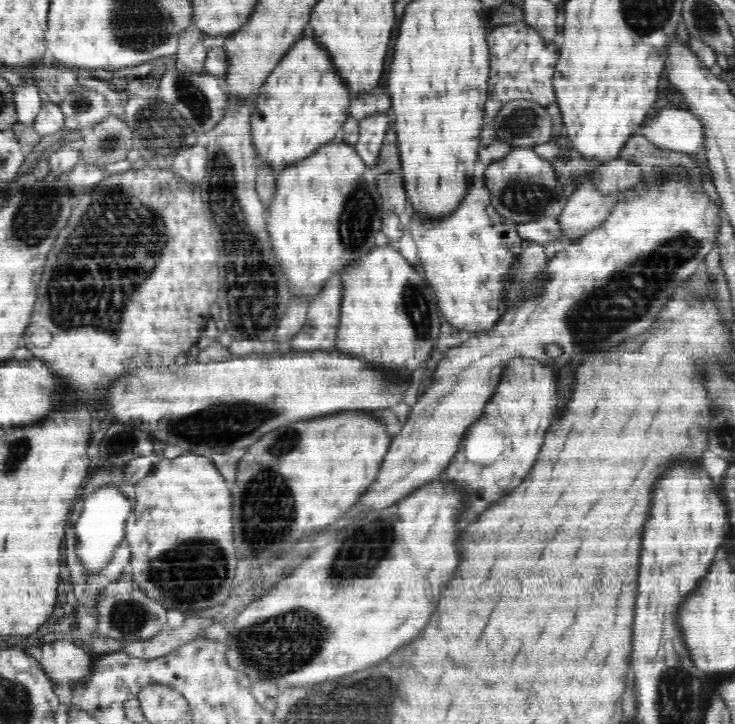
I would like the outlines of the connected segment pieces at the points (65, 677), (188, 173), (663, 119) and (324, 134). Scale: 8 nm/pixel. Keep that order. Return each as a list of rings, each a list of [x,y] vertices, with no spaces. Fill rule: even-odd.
[[[68,640],[44,644],[40,650],[42,655],[39,663],[55,683],[67,681],[72,685],[92,672],[92,658]]]
[[[201,140],[192,147],[176,154],[170,169],[183,182],[199,186],[202,179],[207,175],[208,163],[207,148]]]
[[[660,107],[648,115],[640,134],[659,150],[701,156],[705,152],[703,128],[690,111],[675,107]]]
[[[313,38],[296,42],[280,64],[271,70],[264,87],[260,88],[254,100],[256,110],[252,110],[252,136],[256,156],[276,172],[310,157],[334,138],[338,138],[344,120],[348,118],[351,94],[346,94],[346,86],[338,82],[338,74],[330,70],[330,58],[322,54],[324,49],[314,46]]]

